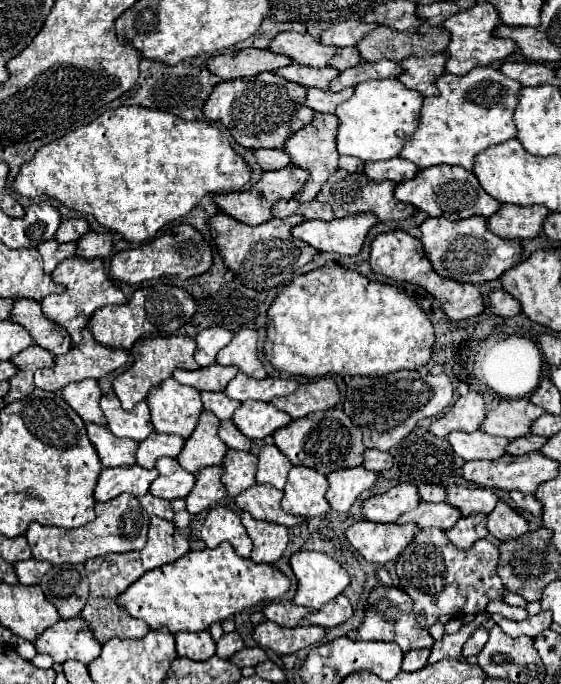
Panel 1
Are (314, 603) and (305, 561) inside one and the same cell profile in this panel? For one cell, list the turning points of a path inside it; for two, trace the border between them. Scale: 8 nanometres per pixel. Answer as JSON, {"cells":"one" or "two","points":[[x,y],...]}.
{"cells":"one","points":[[317,593]]}

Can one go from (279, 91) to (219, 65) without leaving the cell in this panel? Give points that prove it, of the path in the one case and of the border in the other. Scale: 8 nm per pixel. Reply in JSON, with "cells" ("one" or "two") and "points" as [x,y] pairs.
{"cells":"two","points":[[225,81],[251,78],[252,76],[255,76],[256,74],[261,74],[265,71],[275,72]]}

